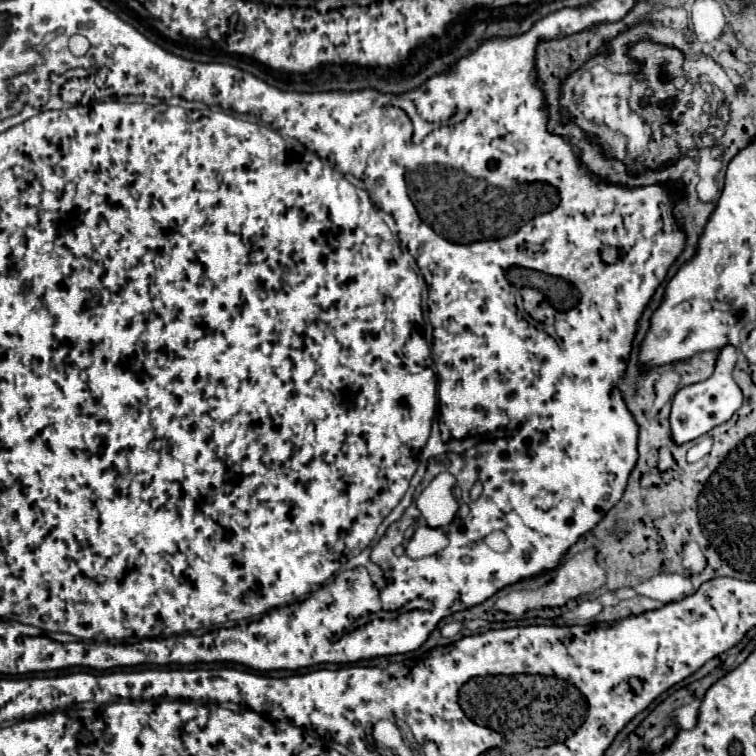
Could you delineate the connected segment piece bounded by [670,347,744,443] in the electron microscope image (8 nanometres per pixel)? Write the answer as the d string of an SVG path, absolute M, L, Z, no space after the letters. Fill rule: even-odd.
M726 347L726 349L718 349L718 357L716 357L716 365L714 365L714 373L700 383L682 387L676 393L676 399L672 401L672 439L674 443L686 443L692 441L704 433L708 433L710 429L726 423L742 405L744 395L738 389L736 381L732 379L732 369L736 365L736 349Z

